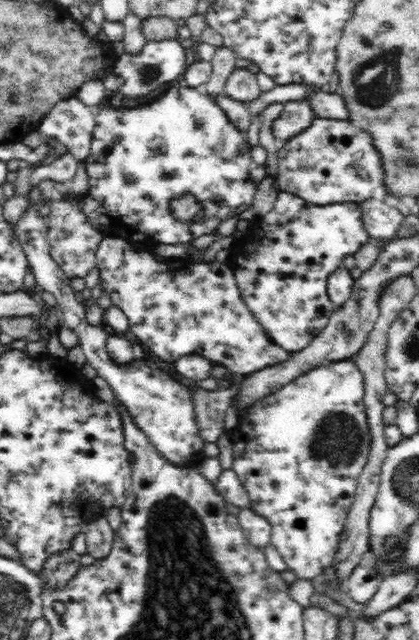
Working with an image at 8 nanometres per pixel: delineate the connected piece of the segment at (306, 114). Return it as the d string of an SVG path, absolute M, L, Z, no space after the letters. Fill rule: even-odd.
M299 99L298 101L287 101L279 118L273 121L273 134L276 138L287 138L303 132L303 130L313 126L318 118L315 107L311 105L309 99Z

